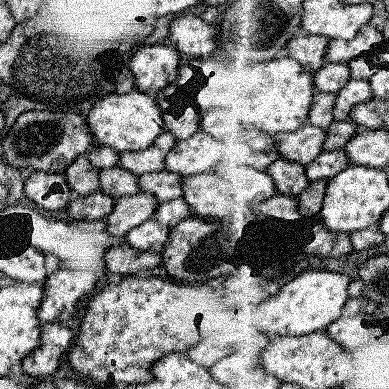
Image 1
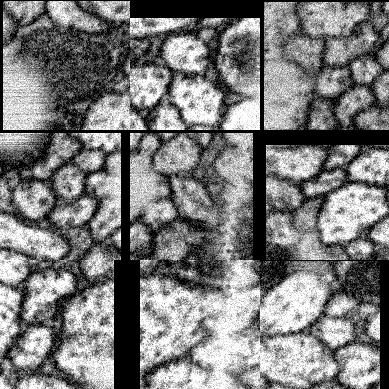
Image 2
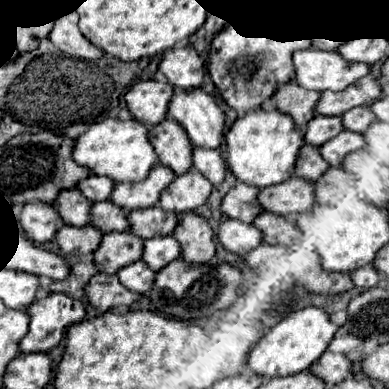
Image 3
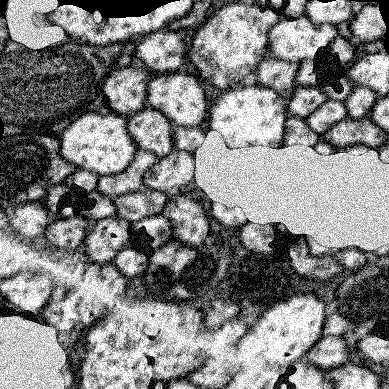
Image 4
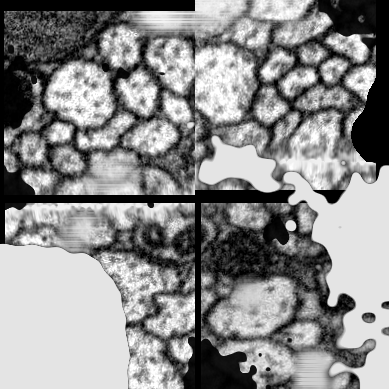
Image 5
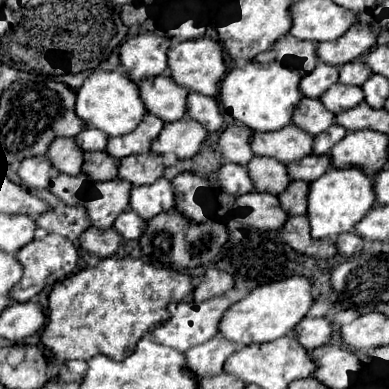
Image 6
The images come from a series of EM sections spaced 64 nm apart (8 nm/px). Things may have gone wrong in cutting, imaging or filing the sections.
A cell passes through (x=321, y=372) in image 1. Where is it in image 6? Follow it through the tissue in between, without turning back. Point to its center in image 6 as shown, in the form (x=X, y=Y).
(x=273, y=367)

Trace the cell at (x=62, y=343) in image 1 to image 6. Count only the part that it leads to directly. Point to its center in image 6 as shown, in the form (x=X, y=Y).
(x=21, y=321)

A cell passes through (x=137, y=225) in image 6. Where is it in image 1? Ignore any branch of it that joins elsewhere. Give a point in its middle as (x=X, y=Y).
(x=151, y=236)

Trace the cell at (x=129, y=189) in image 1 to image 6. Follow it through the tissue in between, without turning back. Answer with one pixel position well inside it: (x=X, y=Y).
(x=98, y=165)

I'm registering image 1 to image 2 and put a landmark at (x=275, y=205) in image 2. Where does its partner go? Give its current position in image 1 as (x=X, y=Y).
(x=273, y=190)

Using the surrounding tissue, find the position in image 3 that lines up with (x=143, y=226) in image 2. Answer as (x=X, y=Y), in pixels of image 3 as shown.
(x=151, y=262)

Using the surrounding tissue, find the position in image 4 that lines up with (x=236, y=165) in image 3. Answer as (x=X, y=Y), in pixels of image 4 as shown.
(x=229, y=134)

